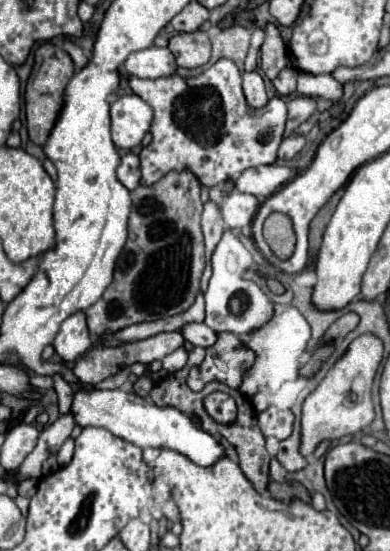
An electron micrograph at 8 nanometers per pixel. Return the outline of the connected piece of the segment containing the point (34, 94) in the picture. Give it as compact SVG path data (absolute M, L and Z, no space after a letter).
M42 44L36 50L36 64L34 70L30 74L28 86L26 86L26 96L24 96L24 108L26 108L26 120L28 120L28 134L30 140L38 146L44 146L50 130L54 128L58 114L64 106L64 90L66 90L66 82L70 82L70 78L74 76L76 68L72 64L72 58L68 56L66 50L54 46L54 44Z

